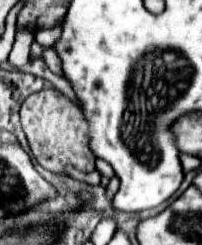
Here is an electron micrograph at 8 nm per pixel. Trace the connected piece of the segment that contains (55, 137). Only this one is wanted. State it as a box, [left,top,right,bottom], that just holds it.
[20,88,96,174]

